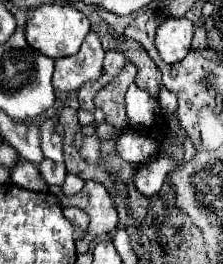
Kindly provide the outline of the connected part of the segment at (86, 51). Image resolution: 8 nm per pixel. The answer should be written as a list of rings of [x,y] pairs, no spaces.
[[[89,32],[81,50],[73,58],[57,58],[53,72],[53,88],[57,92],[77,92],[89,80],[103,76],[105,50],[95,32]]]

